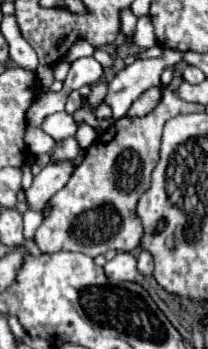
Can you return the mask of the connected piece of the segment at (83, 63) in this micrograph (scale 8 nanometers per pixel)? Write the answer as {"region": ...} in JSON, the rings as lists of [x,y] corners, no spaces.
{"region":[[[94,57],[76,59],[64,81],[64,91],[70,93],[74,89],[80,89],[82,85],[94,85],[94,83],[102,81],[102,77],[104,77],[104,69]]]}

